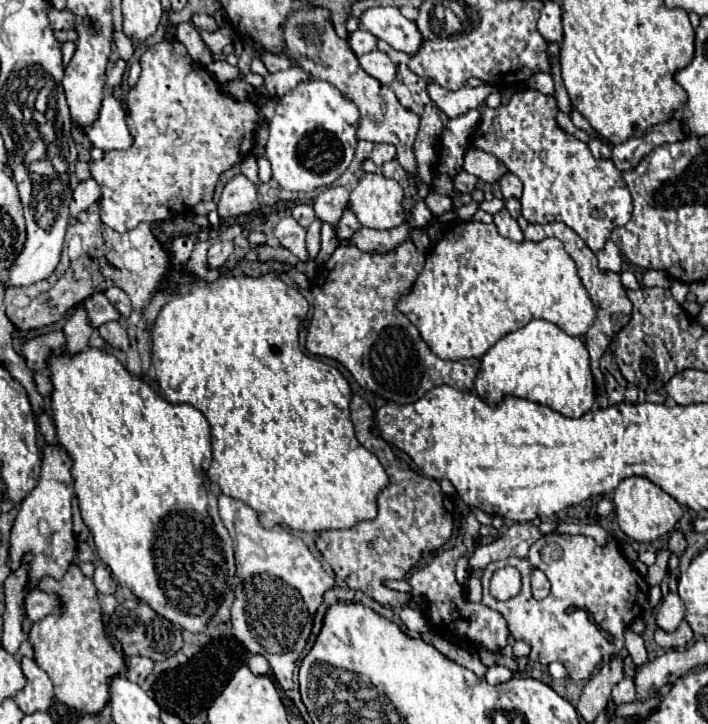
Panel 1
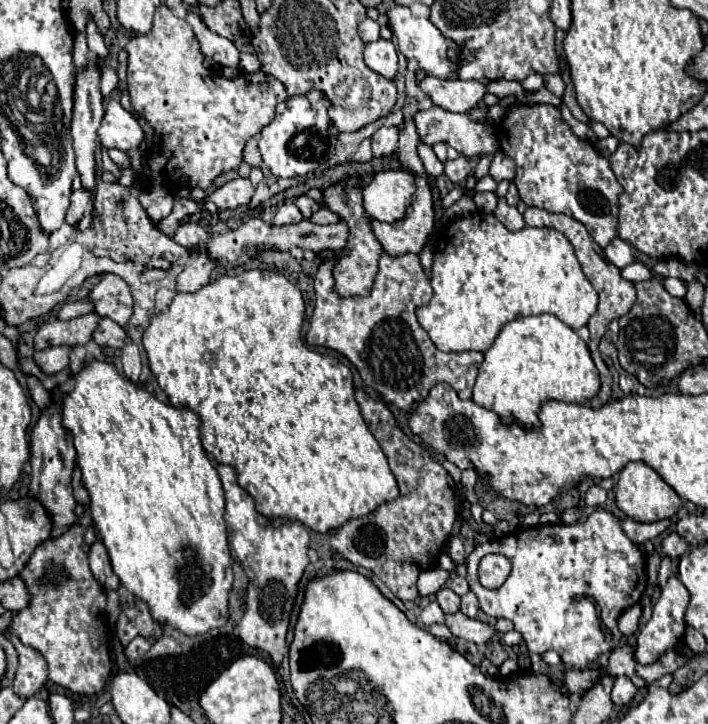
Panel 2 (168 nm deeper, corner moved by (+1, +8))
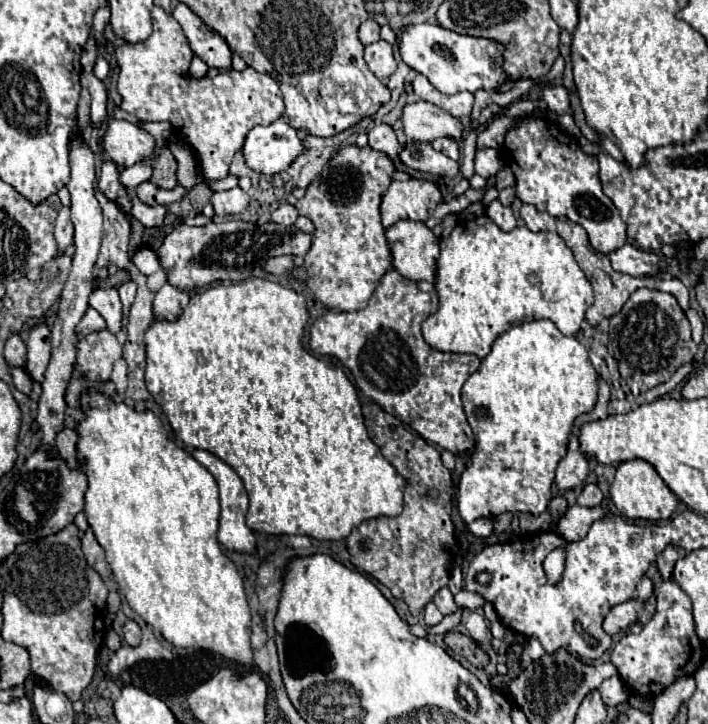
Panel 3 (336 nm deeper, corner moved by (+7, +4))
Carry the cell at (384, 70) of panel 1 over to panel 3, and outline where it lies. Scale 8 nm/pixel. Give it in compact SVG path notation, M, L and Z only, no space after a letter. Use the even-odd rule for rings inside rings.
M384 40L368 44L364 48L364 60L366 60L368 68L374 72L374 76L380 78L380 80L390 78L396 70L396 60L394 60L392 46Z

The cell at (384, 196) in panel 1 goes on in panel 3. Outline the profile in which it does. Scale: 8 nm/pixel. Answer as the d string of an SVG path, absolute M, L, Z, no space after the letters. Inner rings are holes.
M394 180L380 202L382 226L390 228L398 220L426 220L428 212L442 200L436 184L426 180Z

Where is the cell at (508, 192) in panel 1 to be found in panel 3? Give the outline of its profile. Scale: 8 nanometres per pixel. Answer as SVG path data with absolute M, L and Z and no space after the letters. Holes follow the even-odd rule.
M486 148L486 150L476 150L474 164L476 164L476 174L480 174L484 178L492 178L502 170L504 160L498 150Z

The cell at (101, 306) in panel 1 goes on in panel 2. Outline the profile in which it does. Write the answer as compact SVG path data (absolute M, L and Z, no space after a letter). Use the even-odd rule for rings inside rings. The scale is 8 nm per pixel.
M84 300L66 302L58 312L58 320L72 320L72 318L88 314L88 312L94 312L94 306L90 302L84 302Z

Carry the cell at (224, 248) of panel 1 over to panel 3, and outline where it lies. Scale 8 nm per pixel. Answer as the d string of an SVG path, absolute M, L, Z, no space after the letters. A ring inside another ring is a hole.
M168 282L156 292L154 298L154 318L156 320L174 320L188 306L188 292L170 286Z

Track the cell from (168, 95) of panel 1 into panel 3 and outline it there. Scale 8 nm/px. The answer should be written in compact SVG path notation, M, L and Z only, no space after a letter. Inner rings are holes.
M160 6L152 8L152 24L154 32L148 40L136 44L122 44L120 48L116 48L116 62L120 66L118 92L122 94L120 108L134 114L142 122L170 122L198 154L202 176L206 180L222 180L228 176L228 166L234 154L244 146L246 134L254 126L268 126L284 114L282 92L270 76L260 74L254 68L246 68L242 72L229 70L219 73L216 78L188 76L188 68L194 54L190 50L190 44L186 42L186 36L182 34L182 26L178 26L172 14L164 12Z

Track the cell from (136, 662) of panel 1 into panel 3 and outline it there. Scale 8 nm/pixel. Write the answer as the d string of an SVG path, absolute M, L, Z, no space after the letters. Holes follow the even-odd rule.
M126 622L124 626L124 644L130 646L130 648L136 648L140 644L140 638L142 638L142 632L140 632L140 626L136 622Z

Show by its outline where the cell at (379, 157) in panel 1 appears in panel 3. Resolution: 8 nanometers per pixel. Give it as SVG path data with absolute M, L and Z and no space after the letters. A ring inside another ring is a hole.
M376 124L370 132L368 132L368 146L372 150L378 150L378 152L384 152L386 156L390 156L392 160L398 158L398 140L396 140L396 134L394 130L388 126L388 124Z

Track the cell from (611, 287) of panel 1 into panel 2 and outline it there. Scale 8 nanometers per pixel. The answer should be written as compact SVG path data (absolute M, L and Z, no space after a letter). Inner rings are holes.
M526 208L524 220L526 220L528 226L536 226L536 228L554 228L554 230L562 232L562 234L570 240L570 244L574 246L576 256L578 256L578 262L580 262L580 266L582 266L582 270L584 270L584 274L586 274L586 278L590 280L590 284L592 284L592 286L596 288L596 292L600 294L598 310L596 310L596 314L588 320L588 328L590 328L590 352L592 352L592 360L594 360L594 364L596 364L596 368L598 368L598 372L600 372L600 380L602 380L602 388L600 388L600 392L596 394L596 398L590 402L590 406L592 406L592 408L600 408L600 406L604 406L604 404L610 400L610 394L612 394L612 388L610 388L610 386L612 386L612 376L610 376L608 366L604 364L604 360L602 360L600 354L598 354L598 342L600 342L604 330L608 328L610 320L624 316L624 314L632 308L632 304L636 302L636 288L634 288L632 282L628 282L628 280L622 278L620 268L616 268L612 262L608 262L608 260L604 258L602 248L592 240L592 236L588 234L588 230L586 230L586 226L584 226L582 222L574 220L572 216L566 216L566 214L552 214L552 212L540 210L540 208Z

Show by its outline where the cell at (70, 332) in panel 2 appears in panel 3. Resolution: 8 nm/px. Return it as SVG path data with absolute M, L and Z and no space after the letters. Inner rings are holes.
M88 308L88 310L86 310L86 314L82 316L82 320L80 320L80 322L78 322L78 326L76 326L78 340L80 340L80 338L84 338L84 336L86 336L86 334L90 334L90 332L98 332L98 330L102 330L102 328L106 328L104 318L102 318L94 308Z

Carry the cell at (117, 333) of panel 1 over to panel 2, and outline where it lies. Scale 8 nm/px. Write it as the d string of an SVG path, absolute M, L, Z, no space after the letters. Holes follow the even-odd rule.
M102 318L98 328L92 334L92 340L100 346L110 346L110 348L124 348L126 332L122 326L112 322L110 318Z

